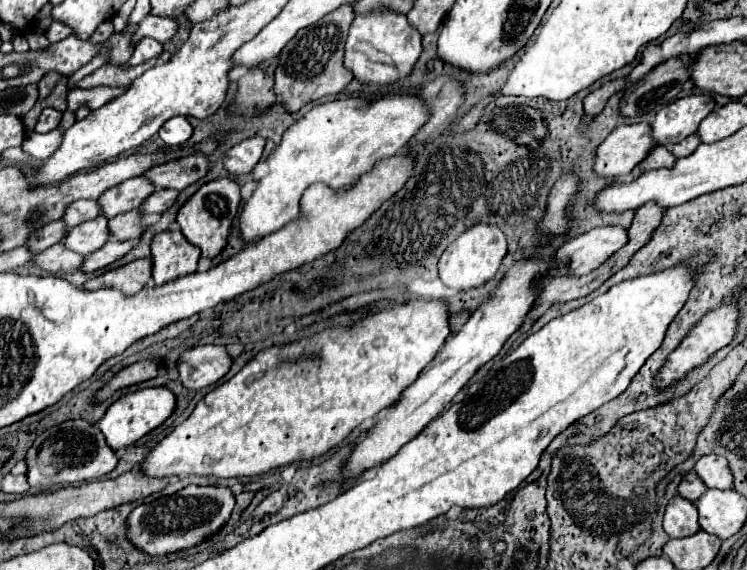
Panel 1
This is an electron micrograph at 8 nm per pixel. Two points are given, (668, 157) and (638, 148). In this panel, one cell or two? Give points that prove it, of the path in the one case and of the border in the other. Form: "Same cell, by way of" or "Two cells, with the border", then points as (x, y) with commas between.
Two cells, with the border (629, 177), (632, 170), (659, 145)

